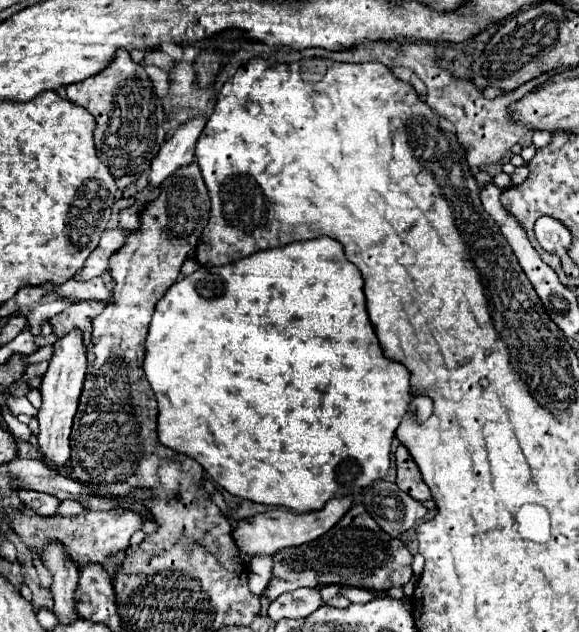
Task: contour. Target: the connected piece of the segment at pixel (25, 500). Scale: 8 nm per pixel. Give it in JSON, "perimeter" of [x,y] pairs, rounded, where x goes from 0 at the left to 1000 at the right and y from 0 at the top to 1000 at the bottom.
{"perimeter":[[[29,775],[29,782],[40,801],[60,807],[71,816],[92,816],[98,810],[98,801],[105,797],[105,791],[98,791],[95,785],[60,778],[60,775]]]}

